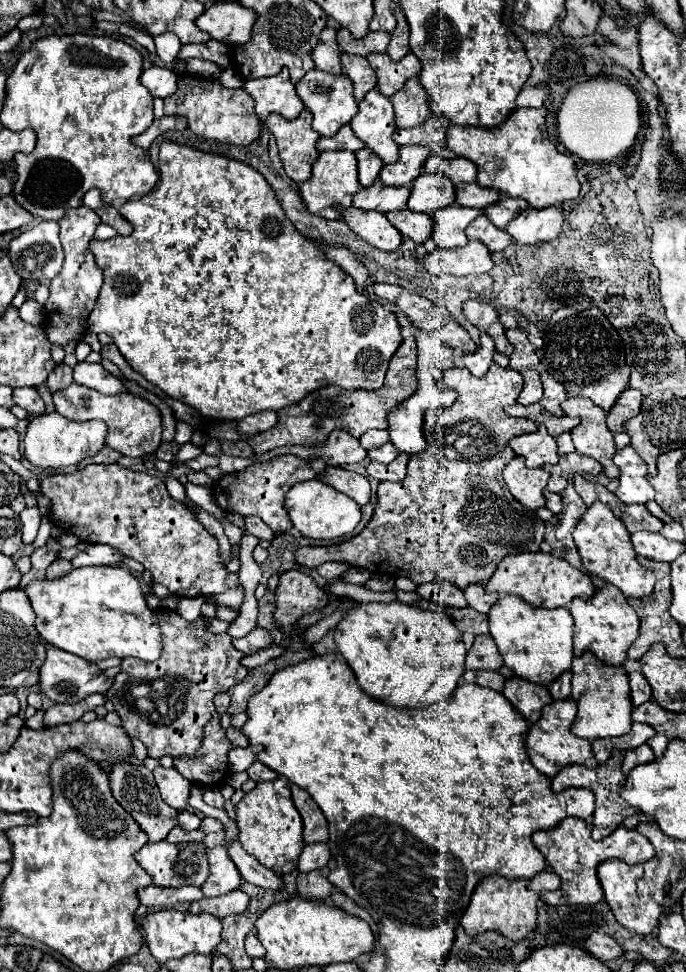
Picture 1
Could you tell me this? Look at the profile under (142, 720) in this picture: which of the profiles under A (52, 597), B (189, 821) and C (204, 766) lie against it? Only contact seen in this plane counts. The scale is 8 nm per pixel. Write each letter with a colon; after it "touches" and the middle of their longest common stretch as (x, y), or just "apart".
A: touches (161, 642)
B: apart
C: touches (204, 728)

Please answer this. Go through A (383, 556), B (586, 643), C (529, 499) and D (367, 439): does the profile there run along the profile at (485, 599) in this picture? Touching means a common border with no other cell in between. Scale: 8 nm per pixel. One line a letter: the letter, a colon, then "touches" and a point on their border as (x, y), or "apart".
A: touches (475, 583)
B: apart
C: apart
D: apart

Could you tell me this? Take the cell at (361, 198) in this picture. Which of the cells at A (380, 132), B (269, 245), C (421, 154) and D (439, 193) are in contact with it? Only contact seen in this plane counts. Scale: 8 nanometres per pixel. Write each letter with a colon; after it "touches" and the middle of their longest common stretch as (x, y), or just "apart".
A: apart
B: apart
C: touches (391, 185)
D: touches (408, 197)

